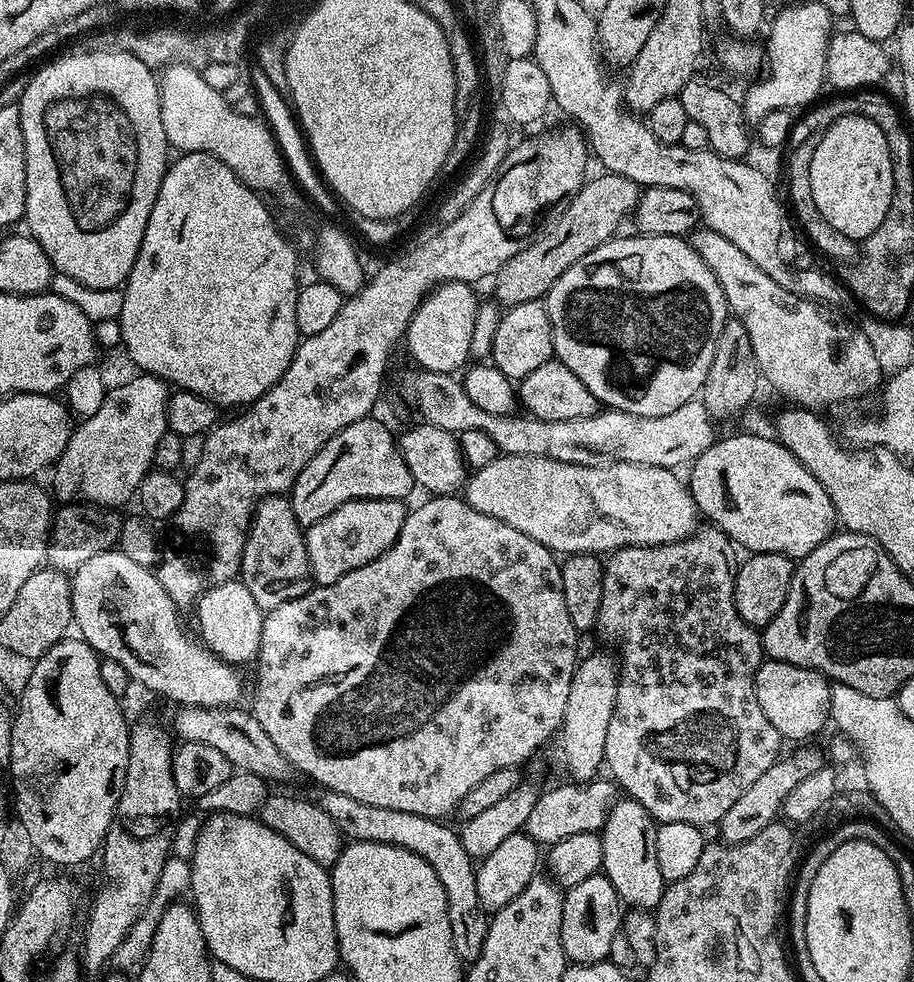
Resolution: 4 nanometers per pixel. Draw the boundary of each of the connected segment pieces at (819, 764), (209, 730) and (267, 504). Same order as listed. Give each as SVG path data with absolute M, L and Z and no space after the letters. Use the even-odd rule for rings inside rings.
M804 746L793 748L796 749L789 756L788 753L781 755L780 759L774 762L774 766L770 766L770 770L762 774L762 778L757 778L752 785L746 786L734 806L726 810L718 825L719 839L723 843L741 844L764 830L766 826L770 826L781 815L786 794L790 794L790 790L794 790L794 786L798 786L798 782L803 782L809 774L814 774L814 770L825 767L826 758L824 760L818 751L806 750L804 748L807 747Z
M187 706L176 710L170 723L173 735L185 744L201 744L214 746L214 750L221 752L233 769L258 774L258 778L269 782L288 780L294 776L292 763L280 753L278 746L274 746L270 734L262 730L262 722L253 716L251 711L243 707L231 708L189 708Z
M287 495L268 496L256 505L248 541L242 550L239 579L260 608L277 608L282 602L302 598L313 587L304 534L305 529L294 518L292 501Z

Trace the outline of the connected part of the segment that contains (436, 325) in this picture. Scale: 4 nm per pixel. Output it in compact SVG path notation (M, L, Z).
M451 280L448 284L436 285L425 295L416 313L408 320L406 333L408 352L416 359L415 367L456 374L469 363L468 336L474 326L478 300L472 291L473 285Z

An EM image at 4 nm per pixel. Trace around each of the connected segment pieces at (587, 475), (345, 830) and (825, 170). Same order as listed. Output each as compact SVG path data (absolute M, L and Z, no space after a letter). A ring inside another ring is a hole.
M497 454L494 462L475 469L467 477L462 498L474 506L474 510L482 510L482 514L490 514L490 518L498 518L498 522L514 526L514 530L522 530L522 534L534 538L534 542L546 546L554 554L611 554L618 548L653 548L658 544L673 544L696 531L696 503L687 483L676 475L673 469L638 462L578 466L545 456Z
M327 790L319 794L320 808L326 810L330 818L334 818L334 826L338 826L341 836L352 842L361 840L397 844L418 854L418 858L426 858L426 862L434 866L434 874L438 874L438 882L442 882L442 890L446 890L450 930L456 952L464 962L471 962L480 957L480 951L486 942L490 916L478 902L477 865L472 856L466 854L459 831L455 827L447 828L444 825L447 823L443 819L435 820L422 814L406 814L406 810L386 810L370 806L370 802L358 802L358 798L350 798L350 794L338 794Z
M843 116L822 135L818 148L814 150L814 162L810 164L810 187L814 190L814 202L846 238L862 242L886 218L890 202L896 193L896 179L890 158L890 146L886 134L870 118Z

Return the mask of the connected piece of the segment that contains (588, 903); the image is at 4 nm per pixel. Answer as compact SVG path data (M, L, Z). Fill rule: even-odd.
M597 874L564 892L562 906L562 950L572 964L607 961L610 945L622 932L622 901L607 876Z

